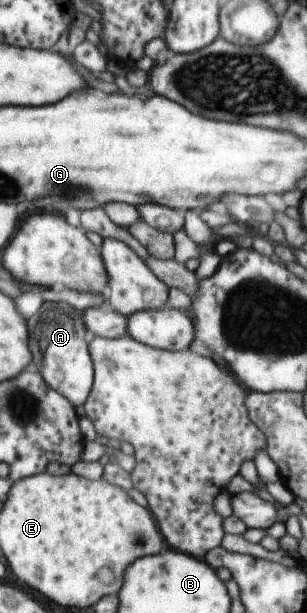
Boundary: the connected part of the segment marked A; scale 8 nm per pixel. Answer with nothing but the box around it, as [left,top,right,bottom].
[28,303,93,407]

